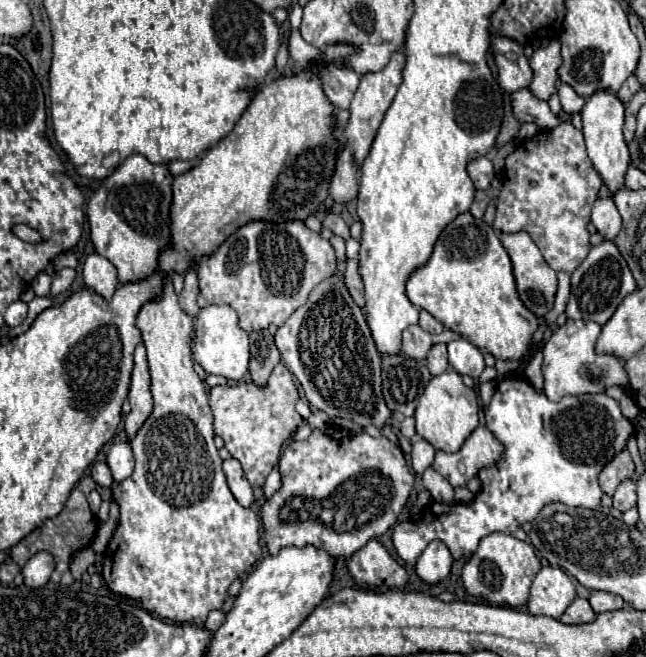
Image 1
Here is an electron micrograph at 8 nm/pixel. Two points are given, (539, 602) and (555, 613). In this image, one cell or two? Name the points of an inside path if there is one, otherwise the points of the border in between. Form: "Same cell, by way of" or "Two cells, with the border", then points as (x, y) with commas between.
Same cell, by way of (547, 605)

